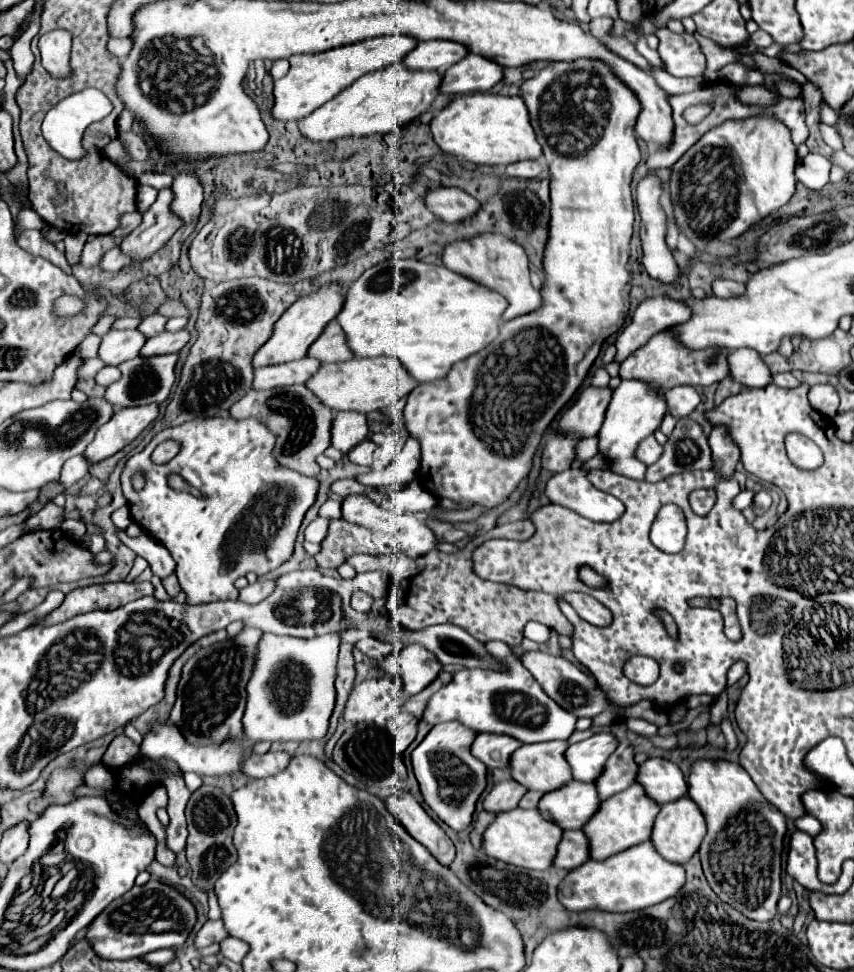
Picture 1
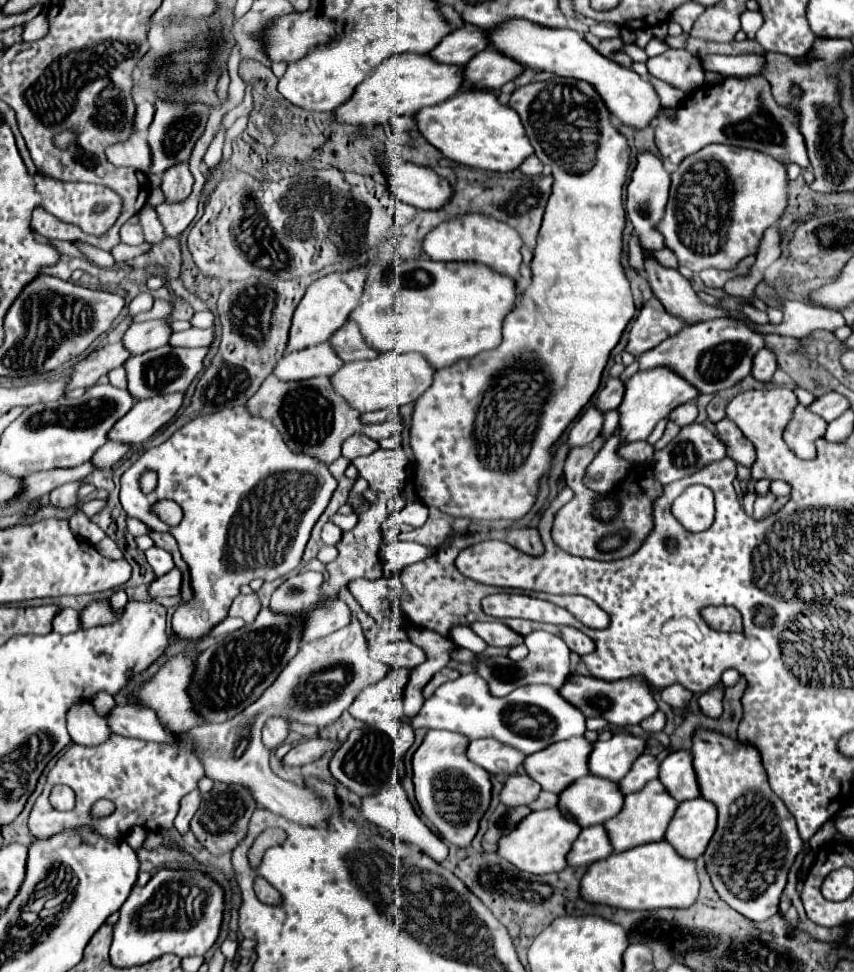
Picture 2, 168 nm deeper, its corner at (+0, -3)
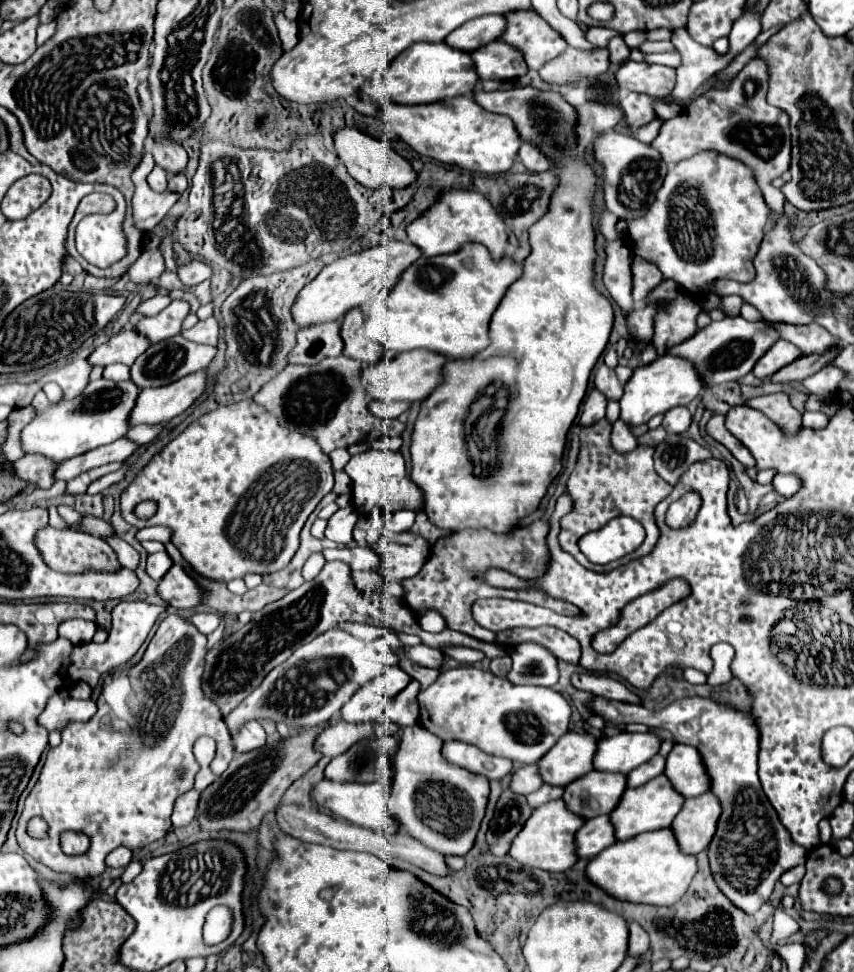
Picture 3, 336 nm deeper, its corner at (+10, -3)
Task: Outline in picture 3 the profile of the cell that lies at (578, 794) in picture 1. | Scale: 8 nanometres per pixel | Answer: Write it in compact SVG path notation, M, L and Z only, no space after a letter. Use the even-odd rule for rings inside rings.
M591 771L565 787L563 801L577 815L591 819L611 813L625 791L625 775Z

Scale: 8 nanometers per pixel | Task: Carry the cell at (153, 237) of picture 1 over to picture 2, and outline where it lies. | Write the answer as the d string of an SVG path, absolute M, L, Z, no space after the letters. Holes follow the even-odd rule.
M179 163L163 173L161 191L165 195L167 203L181 203L191 195L193 187L193 175L189 173L187 163Z

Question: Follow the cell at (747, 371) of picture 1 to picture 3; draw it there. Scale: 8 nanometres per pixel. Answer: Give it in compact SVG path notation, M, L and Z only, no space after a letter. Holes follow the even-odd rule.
M779 339L779 343L775 343L755 365L753 373L757 377L771 377L773 373L777 373L781 367L793 363L795 359L799 359L803 353L801 349L797 349L793 343Z

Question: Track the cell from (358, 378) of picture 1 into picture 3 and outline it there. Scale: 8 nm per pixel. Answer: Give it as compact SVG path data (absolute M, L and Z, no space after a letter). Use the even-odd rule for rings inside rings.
M413 349L407 353L399 353L389 361L379 361L363 371L365 389L371 399L383 401L421 401L431 395L431 391L441 385L441 367L447 363L445 355L437 355L435 351Z

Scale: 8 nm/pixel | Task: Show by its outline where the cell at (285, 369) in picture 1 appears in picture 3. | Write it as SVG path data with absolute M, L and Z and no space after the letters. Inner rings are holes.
M339 321L317 323L303 327L297 333L297 347L289 355L289 363L315 365L327 357L337 357L343 351L343 339L339 335Z

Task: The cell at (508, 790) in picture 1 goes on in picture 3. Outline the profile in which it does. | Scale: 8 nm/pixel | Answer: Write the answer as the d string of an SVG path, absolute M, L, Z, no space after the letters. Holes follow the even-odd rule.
M523 765L519 771L513 773L513 779L511 779L511 791L519 795L529 795L537 791L541 785L543 785L543 779L541 779L541 773L537 771L537 765Z

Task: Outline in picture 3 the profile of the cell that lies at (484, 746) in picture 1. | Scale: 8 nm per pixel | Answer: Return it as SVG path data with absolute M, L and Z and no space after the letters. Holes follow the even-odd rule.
M449 741L443 743L441 755L445 757L445 761L449 761L451 765L463 767L469 773L477 773L477 775L485 775L487 779L503 779L507 773L511 773L511 761L503 759L503 757L493 757L493 755L485 755L483 751L479 751L477 747L471 747L469 743L461 743L461 741Z

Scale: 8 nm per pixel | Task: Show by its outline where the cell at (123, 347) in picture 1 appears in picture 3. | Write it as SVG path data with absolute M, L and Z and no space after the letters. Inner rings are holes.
M175 299L159 315L141 319L135 329L139 333L143 333L147 339L151 339L151 343L157 343L157 341L163 341L163 339L169 339L169 337L177 335L181 331L183 319L187 315L189 315L189 303L181 301L181 299Z

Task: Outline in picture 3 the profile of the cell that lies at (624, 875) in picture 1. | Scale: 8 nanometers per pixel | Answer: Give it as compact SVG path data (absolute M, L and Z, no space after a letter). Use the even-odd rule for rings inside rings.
M671 827L637 835L627 841L617 841L605 851L601 851L601 855L591 859L587 867L587 877L595 885L599 883L601 887L605 887L605 891L615 899L665 907L677 903L685 895L695 873L697 873L695 855L685 855L681 847L677 847L677 839Z

